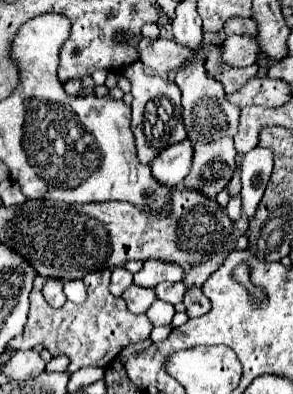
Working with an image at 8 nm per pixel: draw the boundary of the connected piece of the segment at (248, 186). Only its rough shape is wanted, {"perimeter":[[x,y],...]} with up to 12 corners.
{"perimeter":[[257,146],[239,158],[243,234],[273,172],[271,150]]}

